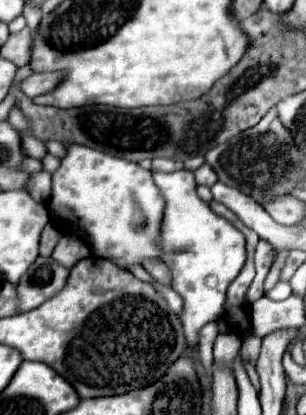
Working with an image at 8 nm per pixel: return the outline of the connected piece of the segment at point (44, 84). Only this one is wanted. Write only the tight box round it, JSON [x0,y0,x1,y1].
[21,72,65,98]

